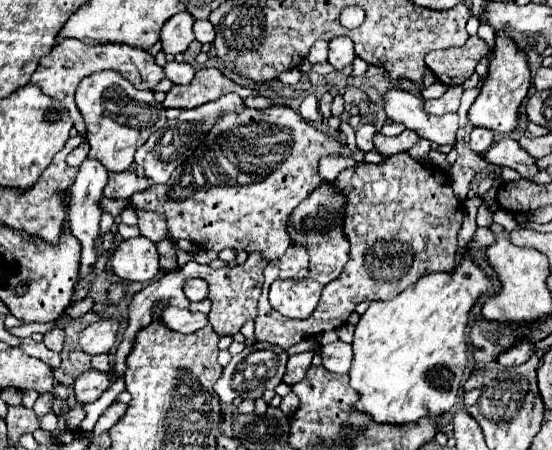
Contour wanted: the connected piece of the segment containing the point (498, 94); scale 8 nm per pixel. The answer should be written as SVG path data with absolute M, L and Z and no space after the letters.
M497 31L495 47L489 59L489 69L481 85L481 93L469 109L469 121L477 127L487 127L497 135L511 133L517 127L517 121L519 121L517 109L525 99L529 85L531 85L531 71L529 71L527 57L523 55L523 51L519 51L517 43L509 35L503 35L503 31Z

